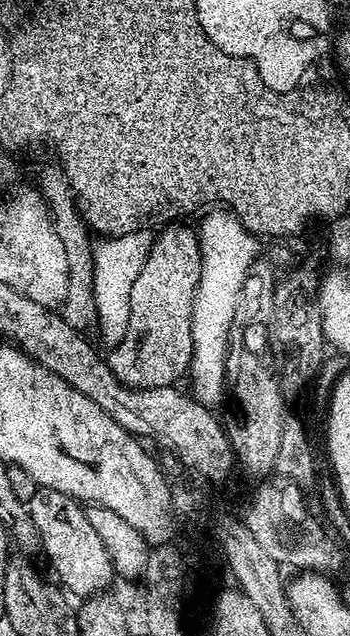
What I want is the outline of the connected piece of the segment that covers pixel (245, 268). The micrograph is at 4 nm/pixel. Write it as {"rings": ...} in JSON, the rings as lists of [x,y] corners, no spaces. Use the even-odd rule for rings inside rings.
{"rings":[[[216,208],[201,220],[198,225],[198,237],[200,240],[200,283],[196,285],[196,299],[192,302],[192,335],[194,336],[194,348],[196,353],[192,355],[190,367],[190,378],[196,383],[193,384],[191,393],[196,401],[203,406],[215,407],[219,400],[220,393],[223,395],[226,390],[226,355],[228,352],[228,333],[232,329],[235,320],[236,306],[240,302],[240,294],[243,292],[244,278],[247,277],[253,263],[257,261],[260,246],[255,237],[248,233],[239,218],[224,208]]]}

